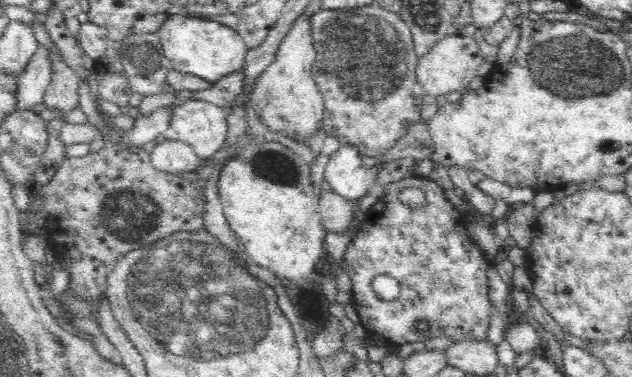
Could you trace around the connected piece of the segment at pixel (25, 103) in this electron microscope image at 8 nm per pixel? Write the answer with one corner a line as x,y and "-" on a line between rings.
40,45
28,65
16,79
16,107
18,111
30,111
44,102
46,88
52,79
48,48

